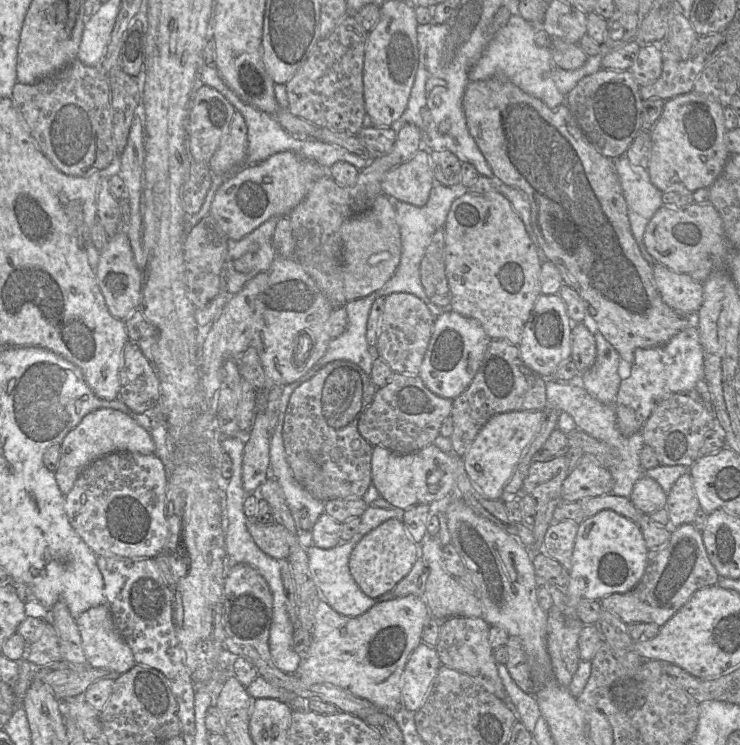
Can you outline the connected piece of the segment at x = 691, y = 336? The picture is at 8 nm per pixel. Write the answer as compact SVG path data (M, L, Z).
M697 326L678 332L663 345L636 348L630 375L621 380L614 403L619 432L627 437L641 431L661 400L674 393L689 393L701 379L704 379L704 356Z

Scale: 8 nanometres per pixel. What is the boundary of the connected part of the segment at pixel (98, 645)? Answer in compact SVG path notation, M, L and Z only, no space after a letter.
M107 604L86 610L76 619L76 624L81 635L86 662L92 668L105 669L121 675L136 665L133 653L119 633Z

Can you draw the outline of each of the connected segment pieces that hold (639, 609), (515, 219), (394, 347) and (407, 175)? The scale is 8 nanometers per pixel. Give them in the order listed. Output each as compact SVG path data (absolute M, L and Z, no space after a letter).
M682 524L671 529L667 544L650 549L646 569L640 582L626 593L613 593L599 602L603 610L619 617L624 623L655 623L664 625L699 589L717 585L720 576L710 562L701 531L693 524Z
M467 191L453 201L444 225L444 233L445 273L450 289L450 306L448 309L479 322L490 339L506 340L514 345L518 345L521 341L524 325L531 314L538 295L540 294L539 274L541 268L535 247L531 242L519 215L515 212L509 200L498 191L491 191L483 194L473 194Z
M395 292L385 297L381 315L376 351L395 373L419 375L436 317L417 296L406 292Z
M420 148L408 161L385 174L381 189L388 198L423 207L434 184L430 151Z

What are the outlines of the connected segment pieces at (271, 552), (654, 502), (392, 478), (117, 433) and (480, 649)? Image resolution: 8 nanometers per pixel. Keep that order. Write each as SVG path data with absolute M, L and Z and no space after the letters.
M248 520L248 531L265 554L276 560L288 558L288 531L283 525L275 522L269 526L262 526L255 520Z
M642 475L635 482L629 499L642 514L650 515L666 508L667 494L657 481Z
M434 444L410 454L393 453L381 446L374 446L372 451L372 484L382 498L402 510L433 501L442 503L453 500L451 494L456 492L456 469L457 456L446 454Z
M101 408L85 415L60 444L60 460L55 478L61 493L66 497L79 475L95 460L120 451L151 455L155 454L155 444L148 431L119 410Z
M453 616L441 621L436 650L442 665L468 674L485 690L503 700L512 709L499 676L494 650L489 644L490 625L482 618Z

